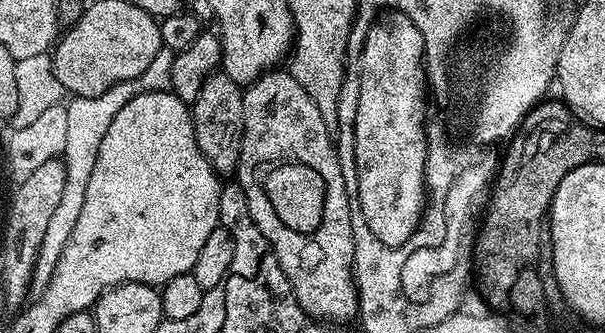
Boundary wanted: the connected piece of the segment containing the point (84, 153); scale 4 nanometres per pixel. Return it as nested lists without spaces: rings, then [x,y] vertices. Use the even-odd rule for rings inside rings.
[[[161,57],[152,60],[140,76],[136,76],[127,82],[117,82],[108,92],[100,92],[100,96],[91,98],[71,97],[65,103],[68,116],[68,128],[65,129],[64,148],[61,159],[66,166],[66,179],[64,180],[64,192],[60,195],[60,204],[56,207],[56,213],[52,221],[48,223],[48,232],[44,232],[44,240],[40,244],[38,259],[34,265],[34,280],[32,283],[35,291],[41,290],[48,284],[52,272],[56,268],[56,260],[60,260],[60,252],[64,252],[64,244],[68,236],[72,236],[72,228],[76,228],[76,219],[80,217],[80,208],[84,206],[84,192],[88,192],[88,180],[92,176],[92,168],[98,159],[100,152],[100,140],[104,140],[104,132],[112,120],[116,120],[116,112],[141,94],[150,94],[153,90],[163,89],[164,86],[164,62]]]

